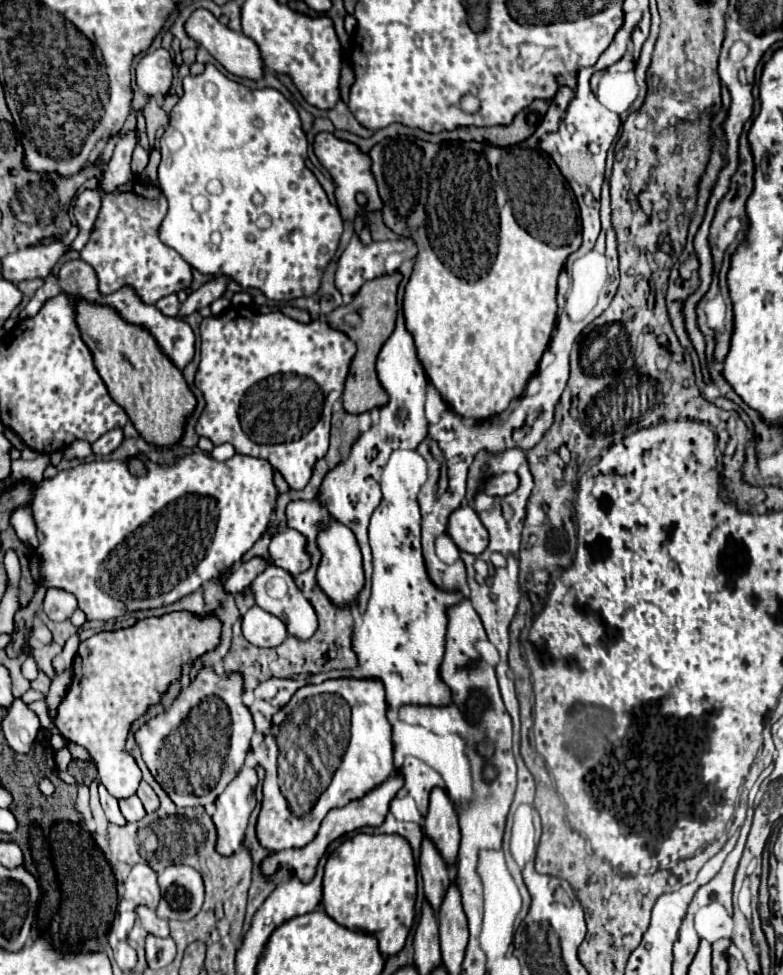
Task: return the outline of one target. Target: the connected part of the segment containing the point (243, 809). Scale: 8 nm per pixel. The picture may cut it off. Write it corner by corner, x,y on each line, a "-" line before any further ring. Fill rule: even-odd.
242,767
240,773
228,783
224,793
216,799
216,813
212,815
212,821
218,833
216,851
220,855
228,857
242,847
250,813
256,807
256,783
256,771
252,767

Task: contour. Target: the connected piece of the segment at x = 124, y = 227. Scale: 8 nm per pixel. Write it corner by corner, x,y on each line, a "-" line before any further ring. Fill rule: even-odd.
132,181
126,187
114,191
112,195
102,197
102,209
94,223
94,231
90,233
88,243
80,251
80,257
86,263
90,263
98,273
98,287
100,287
102,295
112,293
118,287
130,285
144,303
152,305
160,297
166,297
170,293
178,293
180,289
190,287
190,281
192,281
190,265
174,249
166,247
158,237
158,229
160,229
164,215
166,215
166,197
154,185
142,185
140,181

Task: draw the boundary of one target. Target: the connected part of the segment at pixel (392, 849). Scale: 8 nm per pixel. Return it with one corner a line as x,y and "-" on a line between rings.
356,833
348,837
330,857
324,871
324,911
336,923
352,931
362,931
378,939
380,953
384,957
402,951
406,937
414,925
416,917
416,863
412,847
400,835
364,835

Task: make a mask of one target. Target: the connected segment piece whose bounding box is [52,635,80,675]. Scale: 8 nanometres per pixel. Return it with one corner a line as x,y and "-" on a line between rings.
78,635
70,637
70,639
66,641
66,645
64,645
62,653
58,653
58,655
52,659
52,669
54,669
54,673
56,673
56,675
64,673
64,671
66,671
66,669
72,665
72,659
74,659
74,655
76,655
78,643
80,643

